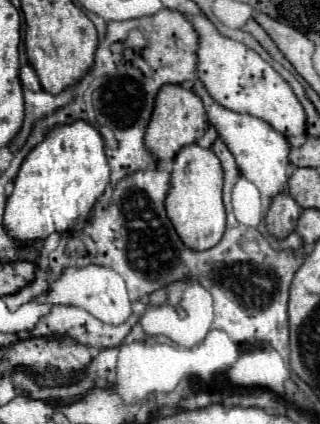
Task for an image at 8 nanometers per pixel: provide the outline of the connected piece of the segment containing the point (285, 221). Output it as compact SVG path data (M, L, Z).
M288 192L276 194L272 198L272 204L266 214L266 226L268 226L270 234L276 238L288 236L296 228L296 220L298 220L300 212L302 212L302 208L298 206L298 202L294 202L294 198L290 198Z

